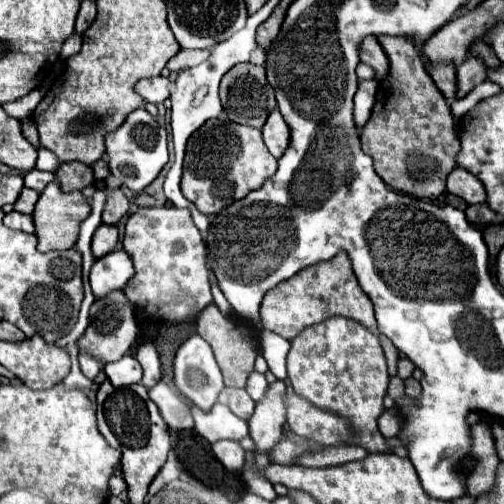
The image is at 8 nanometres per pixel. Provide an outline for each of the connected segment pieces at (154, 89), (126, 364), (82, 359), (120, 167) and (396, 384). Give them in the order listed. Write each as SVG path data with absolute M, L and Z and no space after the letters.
M155 76L155 78L143 78L135 84L135 92L145 100L153 104L161 104L171 94L171 82L169 78Z
M125 354L117 362L109 362L105 366L105 374L115 388L131 386L131 384L141 382L141 366L135 360L135 356L131 356L131 354Z
M79 352L79 364L81 364L81 372L83 372L89 380L93 380L93 378L103 370L103 364L101 364L95 356L91 356L91 354L87 354L87 352Z
M137 108L133 110L125 122L105 134L105 146L107 146L107 156L109 156L109 170L111 174L127 188L131 188L133 192L143 192L145 186L149 186L157 174L161 172L161 168L167 164L169 154L167 154L167 132L163 126L157 124L157 120L145 110L145 108Z
M393 376L393 378L391 378L391 382L389 382L389 390L387 390L387 394L397 402L397 400L405 394L403 380L401 380L401 378L397 378L397 376Z

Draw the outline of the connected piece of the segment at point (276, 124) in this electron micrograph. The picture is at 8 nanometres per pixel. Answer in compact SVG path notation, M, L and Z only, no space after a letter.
M277 108L269 114L269 118L263 126L263 140L275 158L281 158L283 150L289 146L289 126L285 124L285 120Z

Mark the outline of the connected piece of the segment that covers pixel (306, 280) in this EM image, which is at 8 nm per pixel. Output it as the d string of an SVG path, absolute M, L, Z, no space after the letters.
M337 254L335 258L327 260L327 262L319 262L313 264L311 268L305 268L301 272L297 272L293 278L277 284L275 288L271 288L263 302L261 302L261 324L265 330L271 330L287 340L293 340L299 332L303 332L303 328L319 324L327 318L333 316L343 316L343 318L351 318L357 320L361 326L365 326L367 330L371 330L375 336L379 336L381 346L385 350L387 356L387 364L389 364L389 372L395 374L397 370L397 360L399 360L399 352L397 348L391 344L389 338L385 338L379 330L377 330L377 322L375 322L375 312L373 312L373 304L369 300L369 296L363 294L363 290L359 288L355 274L351 270L351 262L347 258L347 254Z

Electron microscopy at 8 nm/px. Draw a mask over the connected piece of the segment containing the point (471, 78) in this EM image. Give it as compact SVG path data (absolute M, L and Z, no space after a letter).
M469 56L459 68L457 68L457 98L463 98L469 94L477 84L485 80L487 66L483 60Z

